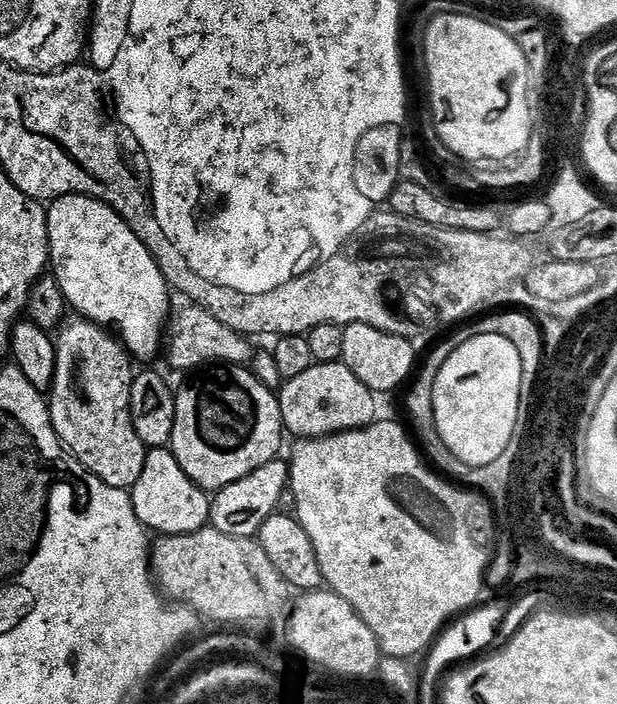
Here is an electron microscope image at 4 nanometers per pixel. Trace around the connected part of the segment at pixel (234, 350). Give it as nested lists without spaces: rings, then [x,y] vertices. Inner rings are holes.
[[[180,292],[171,293],[170,308],[170,316],[176,320],[176,362],[170,366],[173,373],[188,374],[207,364],[247,365],[251,361],[254,355],[253,341],[218,322],[214,314],[194,303],[186,302],[186,297]]]

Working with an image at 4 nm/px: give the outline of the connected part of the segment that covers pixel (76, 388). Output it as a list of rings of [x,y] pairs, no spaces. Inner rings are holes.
[[[78,314],[69,315],[59,330],[61,337],[54,342],[55,370],[58,374],[73,374],[72,386],[64,396],[70,400],[74,418],[80,422],[79,445],[74,450],[77,460],[100,481],[112,487],[131,489],[142,474],[148,453],[147,443],[132,421],[133,359],[117,337]]]

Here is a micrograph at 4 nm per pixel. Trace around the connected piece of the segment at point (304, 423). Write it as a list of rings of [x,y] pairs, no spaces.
[[[343,362],[313,363],[304,373],[298,374],[292,380],[284,380],[278,397],[283,427],[289,433],[292,431],[296,438],[333,436],[335,432],[349,432],[355,428],[365,428],[366,425],[373,423],[378,416],[376,413],[377,397]]]

